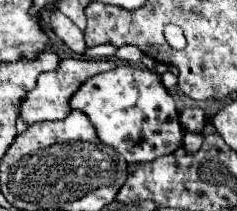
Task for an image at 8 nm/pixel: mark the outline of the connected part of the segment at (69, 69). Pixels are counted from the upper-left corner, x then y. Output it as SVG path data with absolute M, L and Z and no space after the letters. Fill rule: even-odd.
M62 59L58 69L56 71L46 71L46 73L40 73L38 75L38 85L36 89L32 89L26 99L22 101L20 105L20 115L28 121L28 123L36 123L36 121L58 121L58 119L64 119L68 117L68 113L72 111L70 109L70 97L78 91L78 87L102 73L102 71L108 71L108 69L114 69L116 63L114 61L88 61L88 59Z

